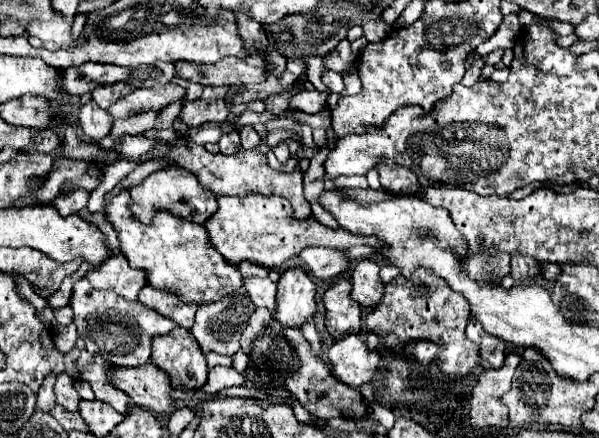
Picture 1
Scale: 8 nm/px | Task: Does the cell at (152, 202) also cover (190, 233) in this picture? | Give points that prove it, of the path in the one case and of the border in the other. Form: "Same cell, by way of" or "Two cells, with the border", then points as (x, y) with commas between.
Two cells, with the border (128, 191), (131, 212), (143, 224), (152, 224), (156, 213), (165, 211), (179, 216), (179, 218), (202, 225)

